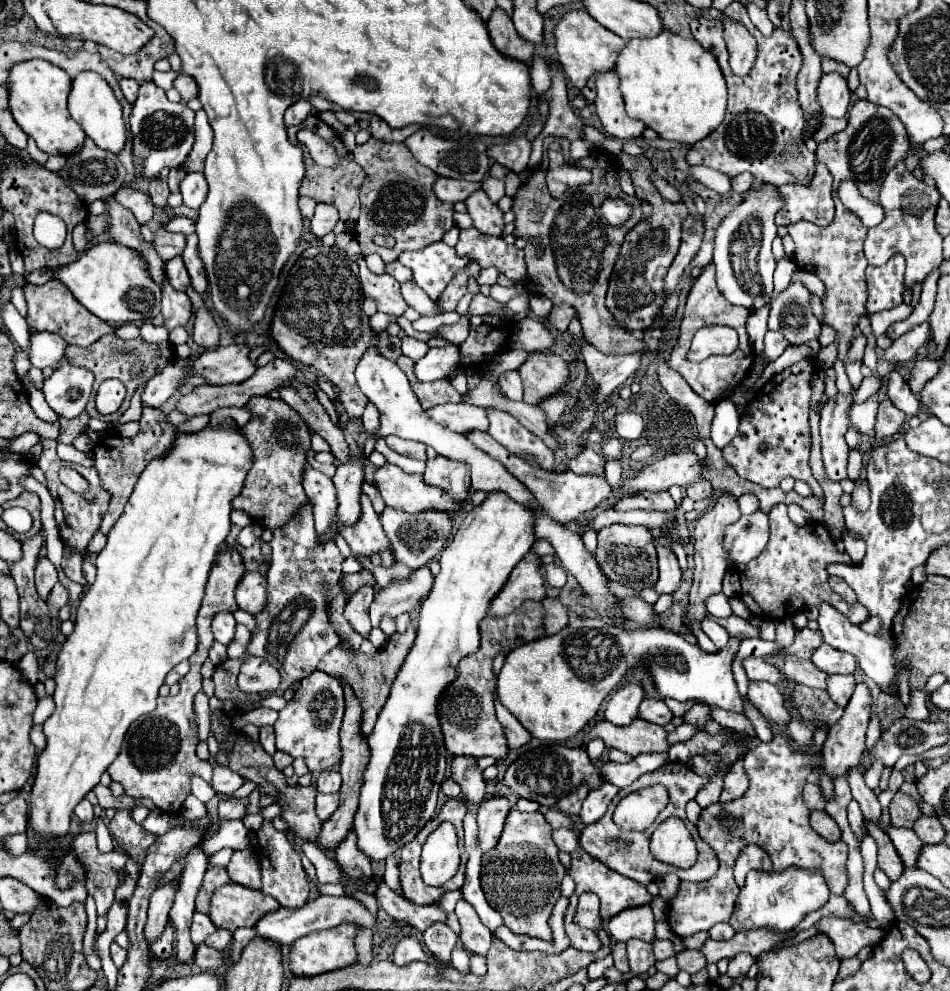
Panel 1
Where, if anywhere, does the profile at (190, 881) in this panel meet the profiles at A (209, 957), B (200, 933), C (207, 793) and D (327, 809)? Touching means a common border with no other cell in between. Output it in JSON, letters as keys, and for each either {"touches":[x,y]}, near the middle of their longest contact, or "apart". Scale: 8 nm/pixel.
{"A":{"touches":[193,953]},"B":{"touches":[189,929]},"C":"apart","D":"apart"}

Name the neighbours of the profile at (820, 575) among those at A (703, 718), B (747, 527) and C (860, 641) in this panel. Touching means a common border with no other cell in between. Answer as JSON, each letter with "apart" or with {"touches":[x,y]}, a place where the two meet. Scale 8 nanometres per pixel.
{"A":"apart","B":{"touches":[764,546]},"C":{"touches":[840,612]}}

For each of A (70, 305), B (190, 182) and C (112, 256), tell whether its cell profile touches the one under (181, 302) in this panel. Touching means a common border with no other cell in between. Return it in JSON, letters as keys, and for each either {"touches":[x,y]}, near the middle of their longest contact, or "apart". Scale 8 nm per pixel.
{"A":"apart","B":"apart","C":{"touches":[161,299]}}

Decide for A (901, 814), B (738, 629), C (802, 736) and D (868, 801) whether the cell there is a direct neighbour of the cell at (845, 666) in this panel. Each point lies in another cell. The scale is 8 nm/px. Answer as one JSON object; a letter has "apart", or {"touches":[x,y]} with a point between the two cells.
{"A":"apart","B":"apart","C":"apart","D":"apart"}

